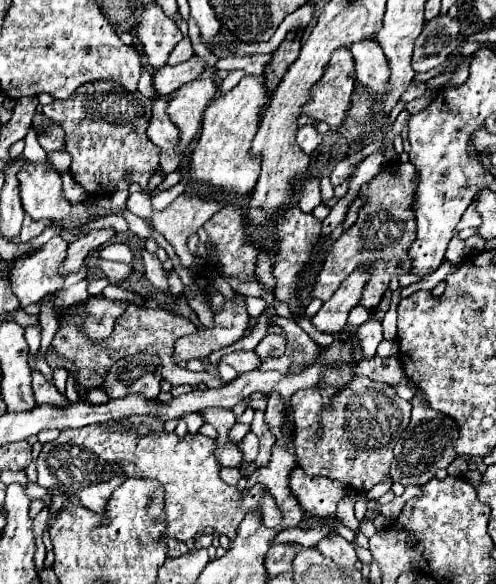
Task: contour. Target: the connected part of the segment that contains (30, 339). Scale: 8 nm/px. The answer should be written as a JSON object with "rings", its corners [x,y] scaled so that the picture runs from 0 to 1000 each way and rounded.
{"rings":[[[58,557],[50,560],[50,580],[54,584],[56,594],[58,594],[58,625],[60,630],[67,634],[73,634],[69,608],[73,603],[77,603],[81,596],[81,586],[83,586],[83,558],[81,557]]]}

